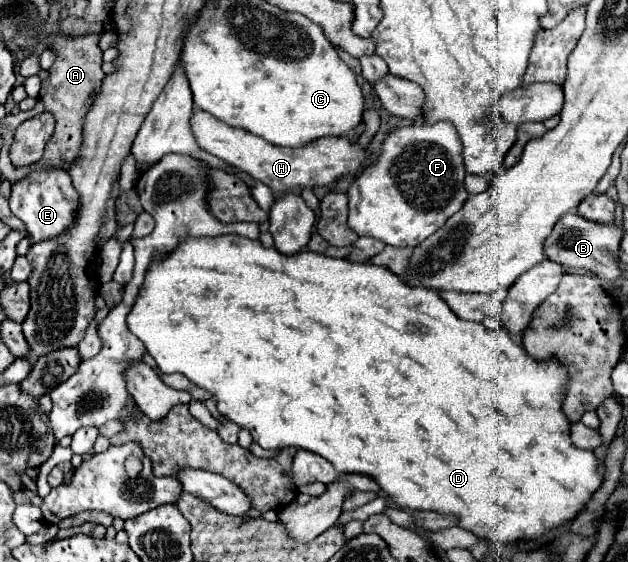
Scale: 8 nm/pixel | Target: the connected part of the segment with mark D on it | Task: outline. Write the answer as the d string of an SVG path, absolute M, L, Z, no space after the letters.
M220 235L216 239L184 239L168 259L156 259L140 295L128 315L130 331L146 345L162 373L182 373L198 387L216 395L218 411L248 429L264 449L296 447L312 451L334 465L338 473L358 473L374 479L380 489L402 509L434 511L452 515L454 525L486 539L492 545L512 545L532 541L546 531L576 519L588 505L594 491L602 485L598 471L600 459L594 451L584 451L570 441L570 421L562 411L566 383L570 379L564 365L556 359L534 359L504 329L486 329L482 323L464 321L432 289L410 289L386 267L368 263L346 263L346 259L324 257L312 251L280 255L274 247L264 249L260 241L240 235Z

